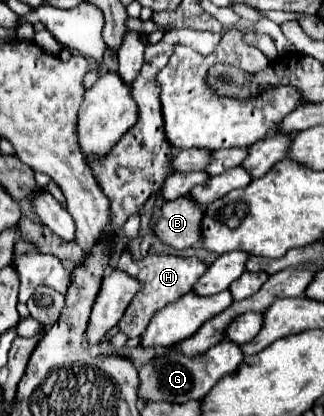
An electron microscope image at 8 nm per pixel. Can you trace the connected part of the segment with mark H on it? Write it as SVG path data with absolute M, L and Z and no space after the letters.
M148 255L144 259L126 259L124 263L118 265L118 269L126 271L130 277L138 279L140 285L142 285L142 289L136 293L136 297L132 299L132 303L128 305L124 317L118 323L120 331L128 339L132 339L132 337L138 337L146 329L150 317L156 311L160 311L168 303L174 303L182 295L186 295L208 267L202 261L194 259L194 257L186 259L186 257L174 257L174 255Z

